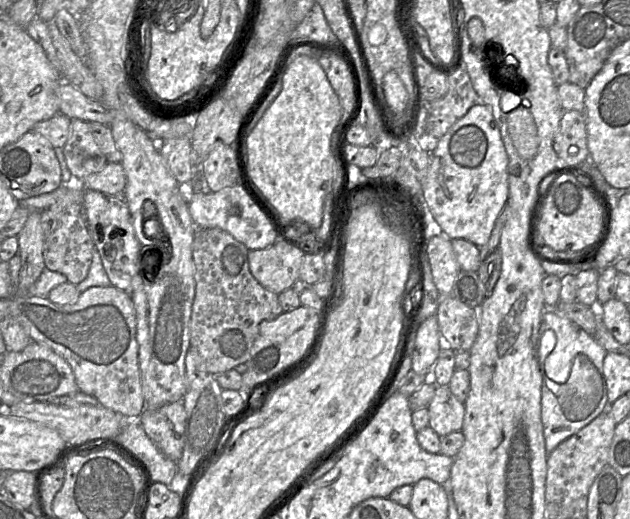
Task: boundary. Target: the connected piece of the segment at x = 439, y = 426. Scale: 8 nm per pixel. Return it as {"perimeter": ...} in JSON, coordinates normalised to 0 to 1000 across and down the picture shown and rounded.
{"perimeter":[[[694,744],[690,761],[678,784],[681,821],[697,838],[708,840],[732,830],[738,780],[714,753],[713,744]]]}

